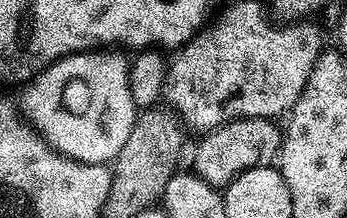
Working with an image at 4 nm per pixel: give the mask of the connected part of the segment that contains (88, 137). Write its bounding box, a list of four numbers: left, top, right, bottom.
[17,51,137,165]

